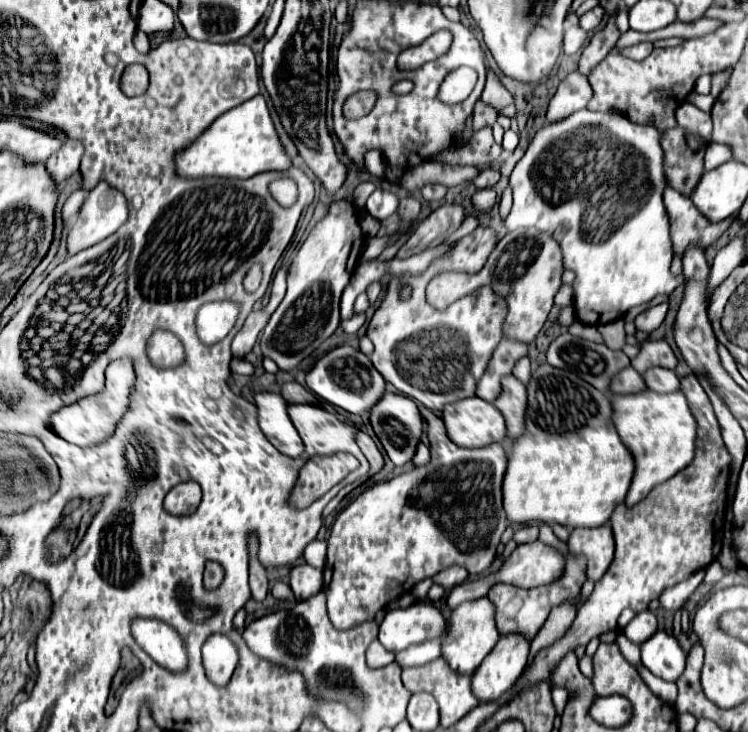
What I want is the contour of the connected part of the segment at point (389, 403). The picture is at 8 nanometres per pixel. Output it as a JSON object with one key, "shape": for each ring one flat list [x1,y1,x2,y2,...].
{"shape":[[385,393,379,399,379,403,371,409,371,427,373,427,375,435,379,437,383,449,387,451,389,459,397,467,401,467,413,459,417,443,421,439,421,425,423,425,423,419,421,419,417,405,409,397,403,397,397,393]]}

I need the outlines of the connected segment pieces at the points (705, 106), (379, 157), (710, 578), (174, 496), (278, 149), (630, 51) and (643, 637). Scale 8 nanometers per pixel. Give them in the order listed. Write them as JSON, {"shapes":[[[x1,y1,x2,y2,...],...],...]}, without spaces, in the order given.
{"shapes":[[[695,91,692,92,689,97,689,102,693,103,693,105,705,112,711,111,715,100,716,99,711,94,701,95,696,93]],[[369,149,365,153,365,167,369,169,369,173,377,175,377,177,383,177,383,171,385,171,385,159,383,159,383,153,379,149]],[[713,561,713,563,707,567,707,575,705,575,703,583,705,583,705,585,715,585,721,577,723,577,723,573,721,573,721,565,719,565,717,561]],[[185,481,185,483,179,483,175,485,167,497,165,497,169,503,175,503,175,501,183,501,187,503,187,507,191,507,191,511,197,509,199,501,201,501,201,487,195,483,195,481]],[[263,95,241,103,239,107,223,113,189,149,175,159,177,173,181,177,237,177,249,179,263,171,285,171,289,169,291,157,287,155,277,129,271,121,269,107]],[[639,43,639,45,627,47,623,53,625,53,627,57,631,57,631,59,641,61,641,59,645,59,645,57,647,57,651,51,653,51,653,43]],[[643,611,633,617,633,621,623,629,623,633,631,643,643,645,649,637,653,637,653,633,657,633,657,629,659,625,657,625,655,615,651,611]]]}

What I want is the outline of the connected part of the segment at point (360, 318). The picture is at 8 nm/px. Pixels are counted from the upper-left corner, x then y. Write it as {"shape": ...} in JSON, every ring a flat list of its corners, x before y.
{"shape":[[364,313,354,314,351,319,341,321,341,327,343,327,343,331,345,331,345,333,357,333,357,331,363,327,363,323,365,322,366,316]]}

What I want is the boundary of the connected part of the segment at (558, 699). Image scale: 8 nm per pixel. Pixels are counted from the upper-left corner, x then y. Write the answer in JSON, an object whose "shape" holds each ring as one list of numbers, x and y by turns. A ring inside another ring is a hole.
{"shape":[[553,685,553,703,555,703,555,709,557,709,557,713,561,715,563,713,563,709,565,709,565,697,567,697,567,693,565,693,565,689,563,687,557,687,557,685]]}

